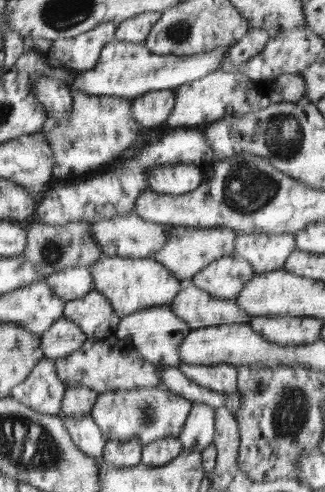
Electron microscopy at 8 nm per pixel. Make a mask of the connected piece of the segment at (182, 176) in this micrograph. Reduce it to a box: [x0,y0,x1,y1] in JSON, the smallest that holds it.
[148,164,203,195]

